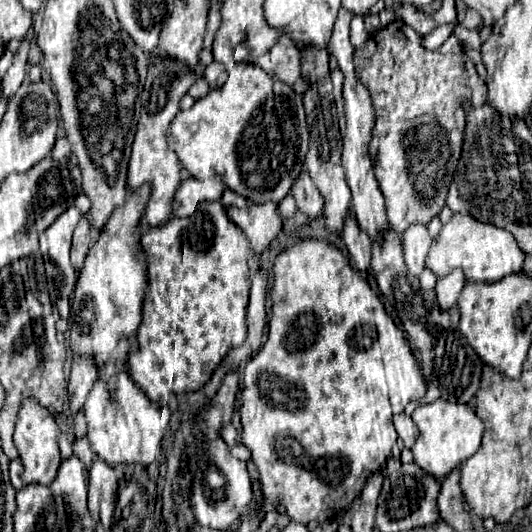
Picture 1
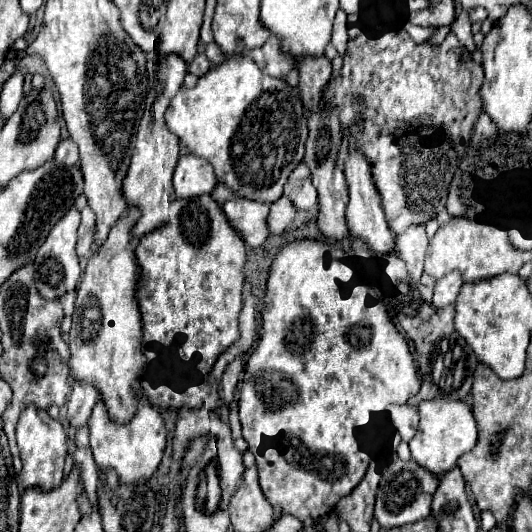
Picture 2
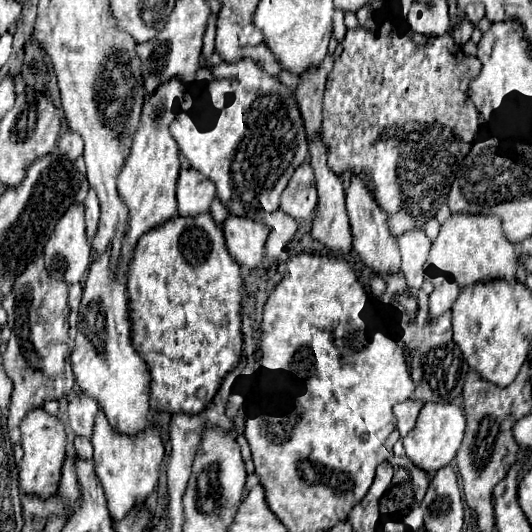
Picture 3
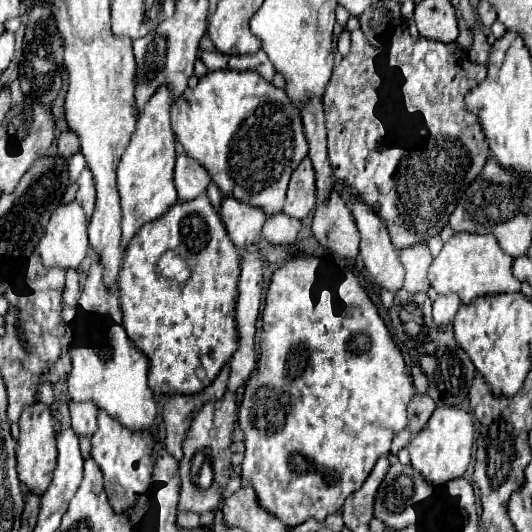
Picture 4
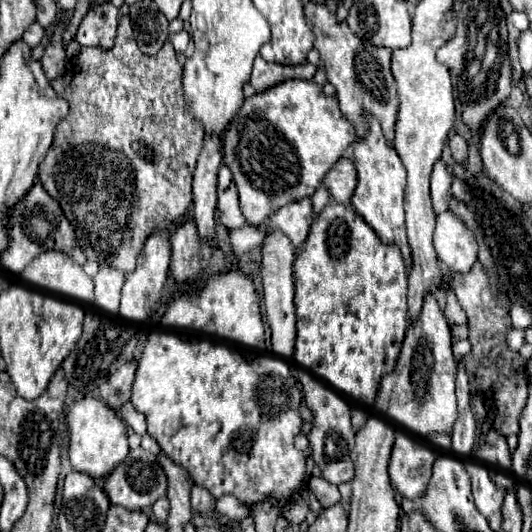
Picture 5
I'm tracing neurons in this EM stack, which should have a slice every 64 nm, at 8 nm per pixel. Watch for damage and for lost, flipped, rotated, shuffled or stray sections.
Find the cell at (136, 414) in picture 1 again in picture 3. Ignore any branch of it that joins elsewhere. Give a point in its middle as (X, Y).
(128, 466)

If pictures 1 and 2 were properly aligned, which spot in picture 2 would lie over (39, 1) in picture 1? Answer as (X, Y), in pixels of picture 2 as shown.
(42, 3)

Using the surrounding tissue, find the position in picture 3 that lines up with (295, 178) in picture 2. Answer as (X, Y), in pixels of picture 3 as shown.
(294, 188)

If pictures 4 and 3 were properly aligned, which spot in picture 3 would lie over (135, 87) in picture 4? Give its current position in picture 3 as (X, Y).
(136, 90)

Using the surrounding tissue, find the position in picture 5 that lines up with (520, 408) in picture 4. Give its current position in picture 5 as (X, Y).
(15, 405)

